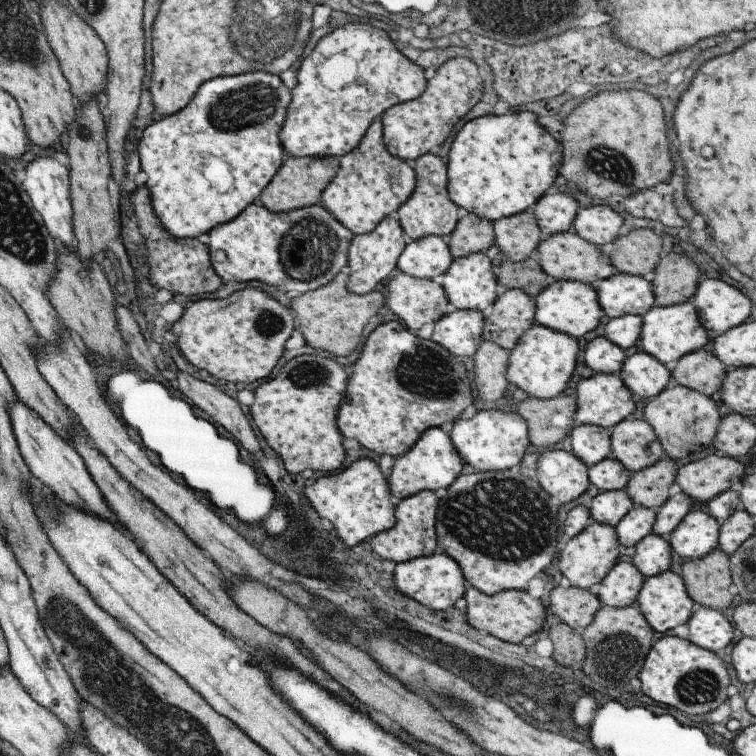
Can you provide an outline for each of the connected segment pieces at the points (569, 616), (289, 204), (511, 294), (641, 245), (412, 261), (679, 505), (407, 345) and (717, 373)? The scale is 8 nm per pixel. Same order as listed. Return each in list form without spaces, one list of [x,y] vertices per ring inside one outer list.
[[[556,582],[550,583],[550,612],[558,616],[570,628],[583,630],[594,622],[596,612],[603,607],[598,596],[590,589],[562,587]]]
[[[287,156],[270,184],[262,190],[262,196],[259,196],[258,200],[272,212],[288,212],[319,204],[322,191],[336,176],[340,159],[340,157]]]
[[[518,289],[501,291],[494,306],[485,313],[484,341],[493,342],[512,350],[526,330],[536,324],[536,302],[534,297]]]
[[[651,228],[632,229],[612,243],[610,260],[621,273],[650,274],[663,257],[662,238]]]
[[[438,235],[409,240],[398,258],[397,267],[408,276],[433,280],[444,274],[452,264],[452,252]]]
[[[678,492],[656,510],[653,532],[667,538],[667,536],[684,520],[684,516],[692,511],[692,498],[684,492]]]
[[[398,320],[380,324],[377,328],[374,328],[374,331],[368,336],[366,344],[364,344],[364,348],[362,348],[362,353],[353,364],[352,372],[350,372],[350,380],[348,380],[348,388],[346,388],[346,396],[342,398],[342,402],[340,406],[338,406],[338,428],[340,428],[341,436],[358,440],[362,447],[364,446],[364,448],[368,448],[368,450],[372,450],[376,452],[376,454],[390,454],[390,456],[395,458],[404,456],[404,454],[418,442],[418,439],[425,430],[432,427],[439,427],[446,422],[453,423],[455,420],[458,420],[460,414],[472,404],[471,377],[466,367],[458,360],[458,357],[454,356],[450,350],[442,348],[440,344],[436,344],[432,339],[421,339],[415,336],[410,333],[409,329],[403,328]]]
[[[709,347],[682,356],[671,372],[680,386],[715,398],[722,390],[722,380],[728,374],[726,364],[722,364]]]

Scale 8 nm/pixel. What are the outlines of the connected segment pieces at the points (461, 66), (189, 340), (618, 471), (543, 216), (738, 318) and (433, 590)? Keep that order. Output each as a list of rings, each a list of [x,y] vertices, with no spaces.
[[[467,57],[447,60],[428,79],[422,96],[392,106],[379,118],[386,150],[402,160],[416,160],[423,154],[430,153],[435,146],[444,144],[455,124],[468,114],[483,95],[484,81],[472,60]]]
[[[246,287],[226,298],[201,299],[186,307],[182,317],[170,328],[168,337],[175,348],[179,349],[186,360],[196,368],[206,370],[212,376],[226,382],[248,384],[268,378],[285,350],[286,340],[292,336],[295,328],[295,315],[291,308],[282,305],[260,288]]]
[[[609,456],[588,469],[590,484],[598,490],[613,491],[626,488],[632,473],[618,460]]]
[[[558,192],[546,194],[531,210],[544,237],[572,230],[578,202],[570,194]]]
[[[708,278],[700,281],[692,301],[698,308],[698,316],[702,320],[702,326],[706,330],[718,332],[720,335],[748,321],[752,314],[752,304],[750,304],[750,299],[744,295],[744,291],[740,288],[734,288],[720,279]]]
[[[437,551],[435,555],[396,563],[394,582],[396,582],[396,588],[404,596],[408,596],[432,610],[446,610],[450,606],[454,607],[456,601],[464,596],[468,586],[458,562],[441,551]]]

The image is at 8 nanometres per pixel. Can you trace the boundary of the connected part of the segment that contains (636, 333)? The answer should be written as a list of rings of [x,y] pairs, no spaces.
[[[626,315],[611,319],[606,326],[604,326],[604,336],[618,344],[620,348],[626,350],[636,344],[642,336],[643,316],[640,315]]]

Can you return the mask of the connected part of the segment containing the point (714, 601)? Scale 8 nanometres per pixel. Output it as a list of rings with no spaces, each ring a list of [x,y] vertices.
[[[719,548],[685,562],[681,574],[688,596],[702,606],[722,611],[735,595],[729,555]]]

